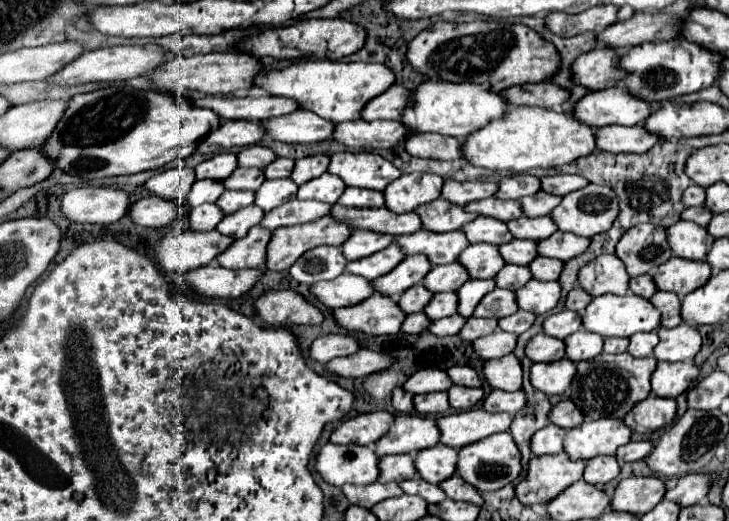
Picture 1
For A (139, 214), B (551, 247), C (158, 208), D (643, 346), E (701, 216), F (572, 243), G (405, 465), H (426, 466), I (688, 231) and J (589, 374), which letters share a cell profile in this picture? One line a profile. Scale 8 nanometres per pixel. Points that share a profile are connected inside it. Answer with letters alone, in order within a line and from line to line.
A C
B F
D
E
G
H
I
J

